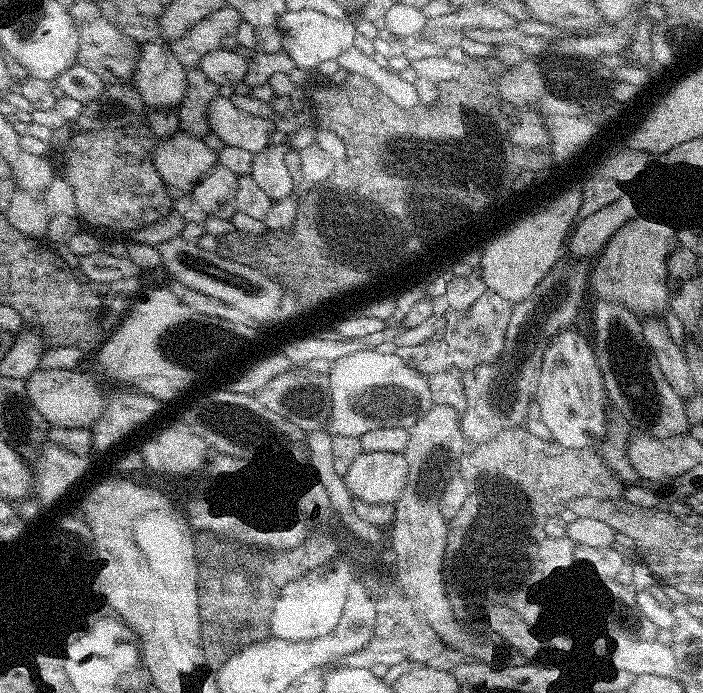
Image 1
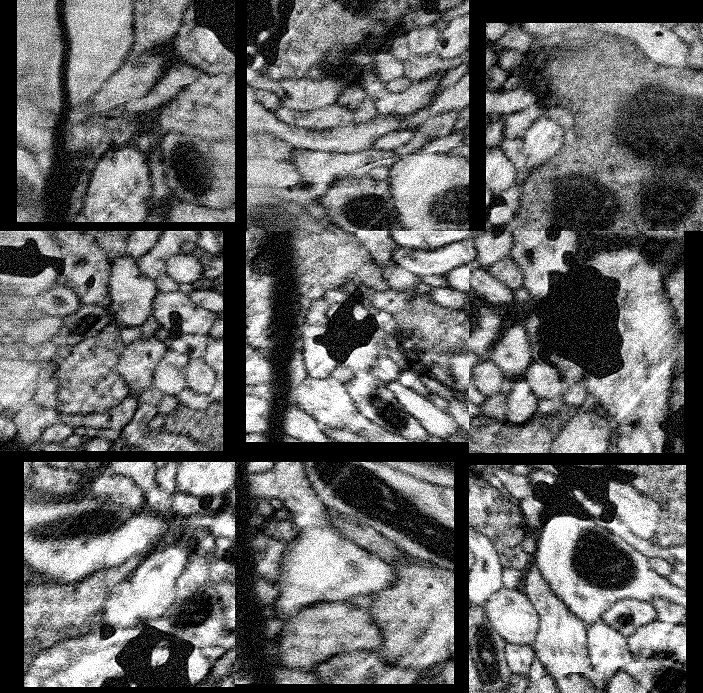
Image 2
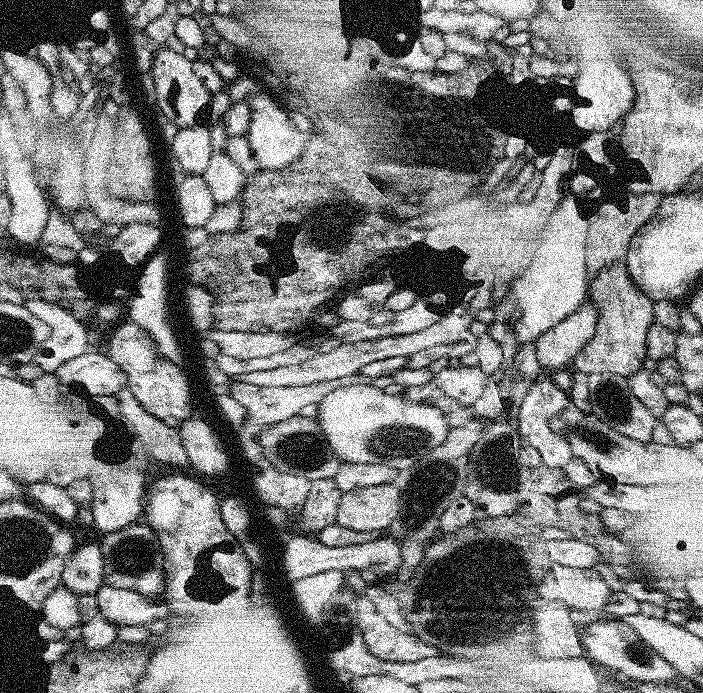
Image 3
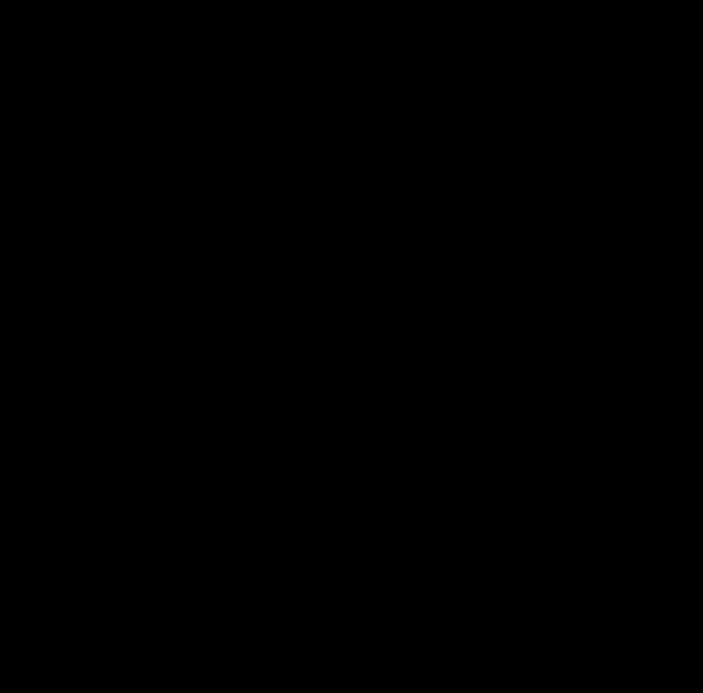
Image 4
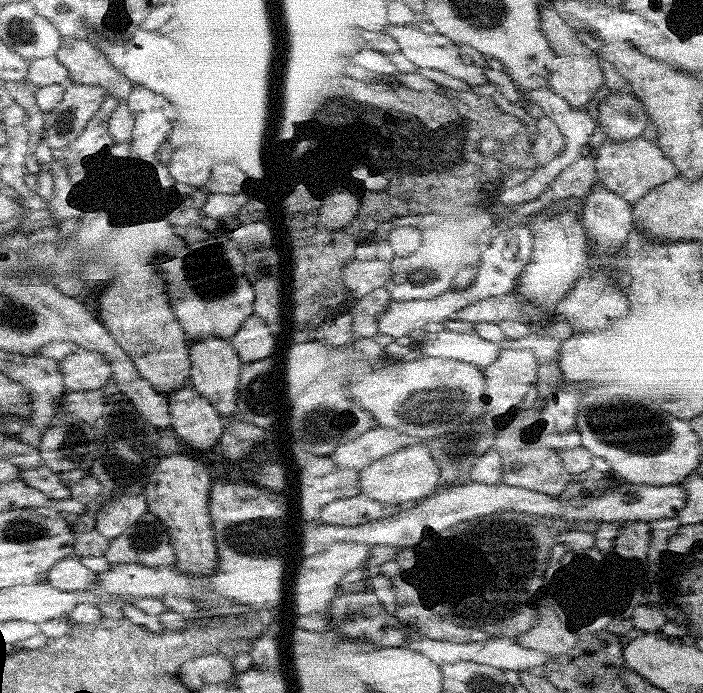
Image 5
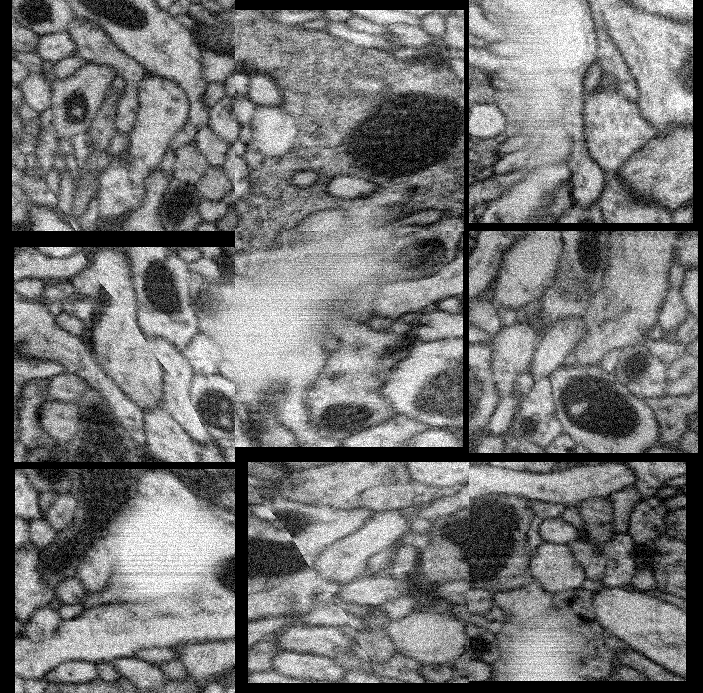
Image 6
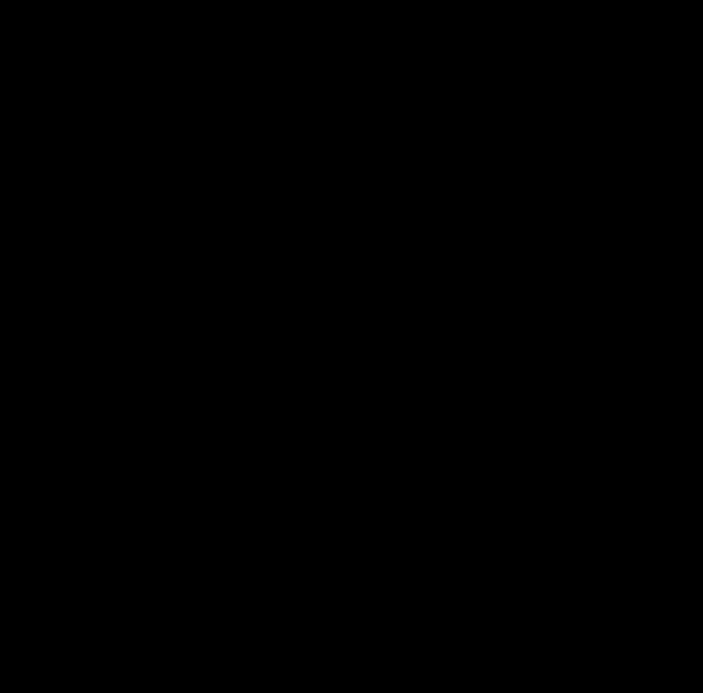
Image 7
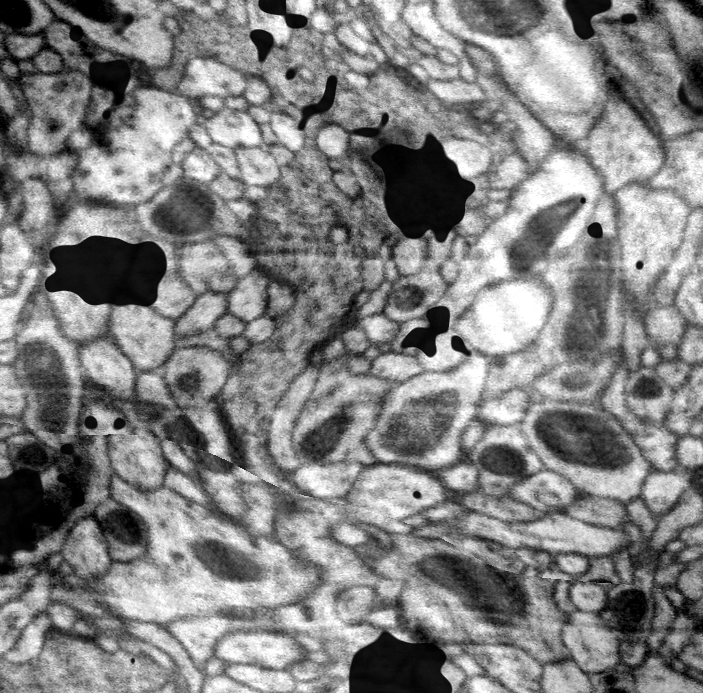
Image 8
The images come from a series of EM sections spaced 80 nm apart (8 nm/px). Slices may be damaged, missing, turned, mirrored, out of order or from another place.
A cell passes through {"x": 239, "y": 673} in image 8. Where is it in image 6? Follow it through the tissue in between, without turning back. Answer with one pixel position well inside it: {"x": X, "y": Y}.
{"x": 303, "y": 665}

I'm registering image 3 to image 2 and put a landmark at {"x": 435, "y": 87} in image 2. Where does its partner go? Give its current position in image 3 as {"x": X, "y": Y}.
{"x": 426, "y": 317}

